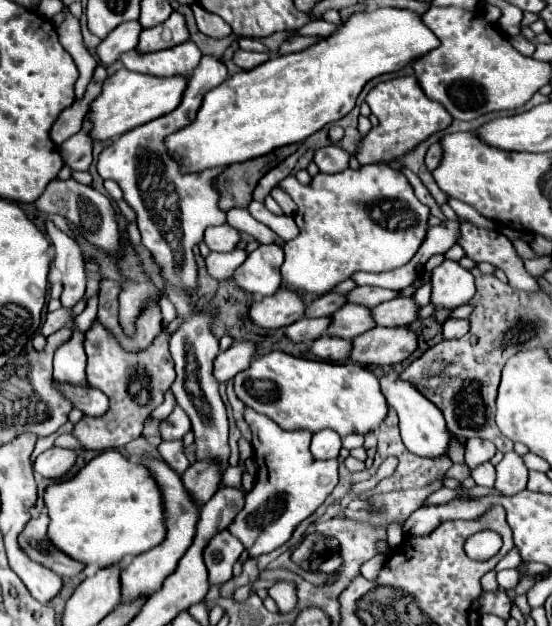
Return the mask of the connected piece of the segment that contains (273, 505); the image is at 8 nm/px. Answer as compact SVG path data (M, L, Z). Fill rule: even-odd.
M246 408L244 420L252 430L254 462L258 466L254 488L246 494L244 508L230 526L252 558L272 552L290 540L296 526L306 520L330 496L338 484L338 460L314 460L310 454L310 434L306 430L286 432L274 420Z

